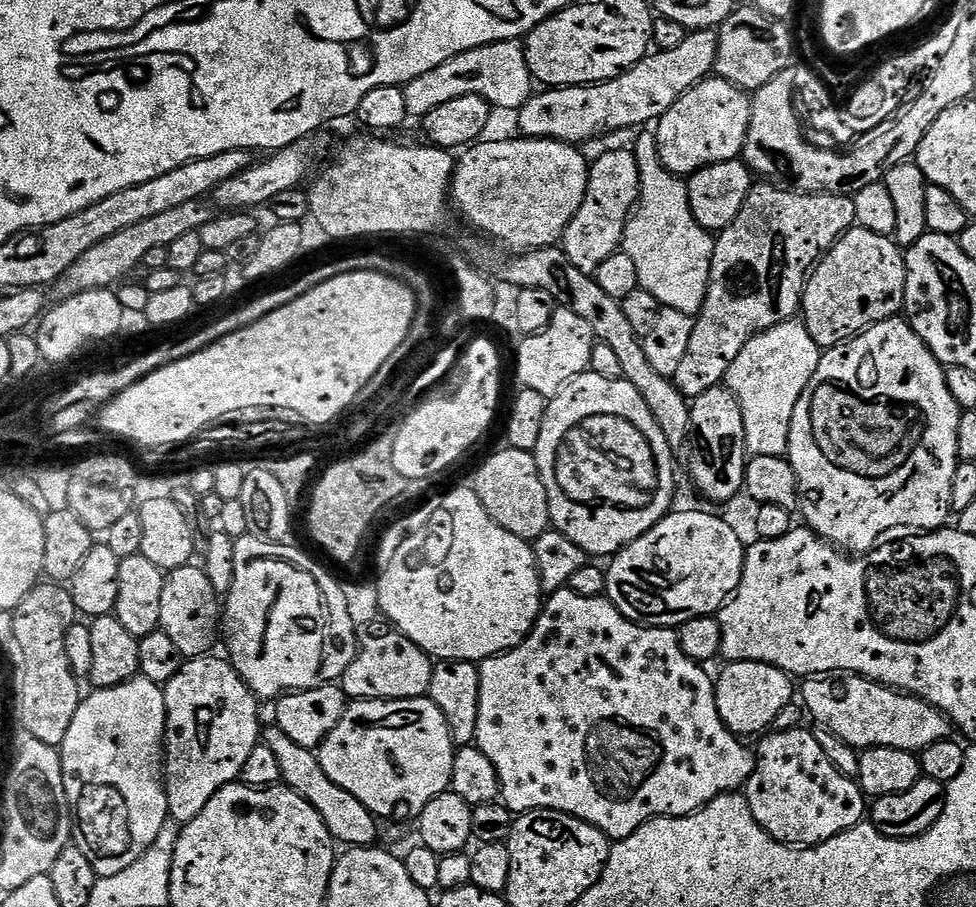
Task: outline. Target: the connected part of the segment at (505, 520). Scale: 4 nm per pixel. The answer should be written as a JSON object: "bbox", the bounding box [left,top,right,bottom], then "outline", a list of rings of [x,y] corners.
{"bbox":[474,447,550,542],"outline":[[[505,447],[503,451],[504,452],[494,453],[493,456],[477,470],[476,481],[474,481],[476,493],[482,502],[482,506],[486,506],[486,510],[494,518],[494,522],[498,522],[506,530],[510,530],[510,534],[514,534],[518,538],[535,542],[542,533],[549,531],[550,528],[546,486],[540,477],[540,471],[536,465],[536,458],[533,453],[514,450],[509,447]]]}

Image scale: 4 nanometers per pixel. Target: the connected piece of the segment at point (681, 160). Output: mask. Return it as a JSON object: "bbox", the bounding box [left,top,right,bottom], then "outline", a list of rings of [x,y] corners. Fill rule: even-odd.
{"bbox":[654,78,751,178],"outline":[[[709,78],[694,85],[686,94],[682,94],[682,98],[678,98],[678,102],[674,102],[674,106],[670,106],[670,110],[660,117],[654,128],[658,154],[666,170],[670,170],[675,176],[687,178],[706,166],[737,159],[743,153],[746,134],[750,130],[751,109],[751,95],[730,82]]]}

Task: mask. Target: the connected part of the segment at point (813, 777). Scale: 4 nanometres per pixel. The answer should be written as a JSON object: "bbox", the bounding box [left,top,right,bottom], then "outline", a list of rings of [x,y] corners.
{"bbox":[746,727,866,846],"outline":[[[807,727],[804,728],[788,728],[785,732],[776,732],[772,730],[763,737],[764,740],[760,744],[760,752],[755,753],[756,768],[752,772],[746,785],[746,795],[748,798],[748,805],[754,814],[754,818],[769,832],[775,840],[780,840],[783,844],[790,844],[793,846],[815,846],[826,842],[830,838],[837,836],[839,832],[850,830],[855,824],[861,823],[866,816],[866,797],[864,791],[860,789],[859,783],[853,777],[842,774],[842,770],[838,770],[838,766],[834,766],[834,762],[830,762],[830,758],[826,758],[826,750],[822,750],[822,746],[818,746],[818,738],[814,738],[814,734]]]}

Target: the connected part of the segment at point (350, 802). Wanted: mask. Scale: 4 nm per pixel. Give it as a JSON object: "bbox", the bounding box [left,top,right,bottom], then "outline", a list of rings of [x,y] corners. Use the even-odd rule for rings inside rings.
{"bbox":[262,726,377,846],"outline":[[[275,726],[263,729],[262,740],[270,746],[270,750],[274,750],[274,755],[278,758],[281,781],[302,798],[306,798],[306,802],[310,802],[314,810],[318,810],[322,822],[326,822],[330,830],[333,841],[341,845],[344,843],[344,846],[372,846],[377,843],[376,817],[366,806],[362,806],[362,802],[358,802],[358,798],[354,798],[354,794],[350,794],[350,790],[342,790],[338,782],[329,778],[326,770],[322,770],[319,755],[313,749],[298,746],[298,742],[292,741]]]}

